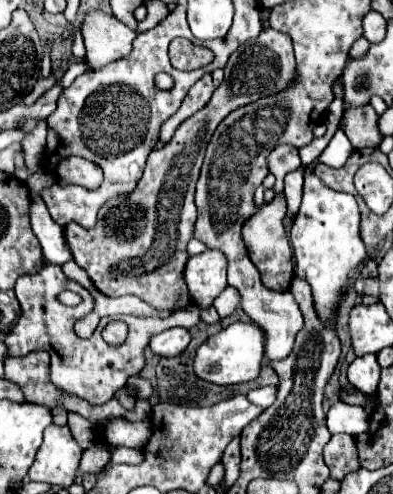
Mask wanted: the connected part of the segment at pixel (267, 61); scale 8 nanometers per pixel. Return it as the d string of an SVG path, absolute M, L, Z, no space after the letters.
M273 28L261 30L259 38L245 42L243 46L239 46L239 50L235 50L235 54L231 54L231 58L225 66L225 78L223 78L221 86L215 88L207 106L201 108L197 114L189 116L175 130L169 144L165 144L163 148L153 150L149 154L145 172L143 172L141 180L137 182L135 190L125 196L125 202L103 206L103 210L99 210L97 224L89 230L81 228L75 222L65 226L65 240L71 248L73 260L83 270L87 270L87 276L91 278L91 282L97 286L97 290L101 294L107 294L109 298L133 294L133 296L139 296L141 300L145 300L147 304L151 304L153 308L159 308L159 310L167 308L171 312L193 304L187 284L183 280L183 270L185 270L185 264L189 258L187 242L193 238L193 226L197 220L197 208L193 204L193 194L195 194L195 182L199 178L207 142L211 140L217 124L229 112L233 112L235 108L241 108L245 104L251 104L257 98L271 96L271 94L277 94L279 90L285 90L293 82L293 78L295 78L295 58L293 58L291 38L285 32L277 32Z

